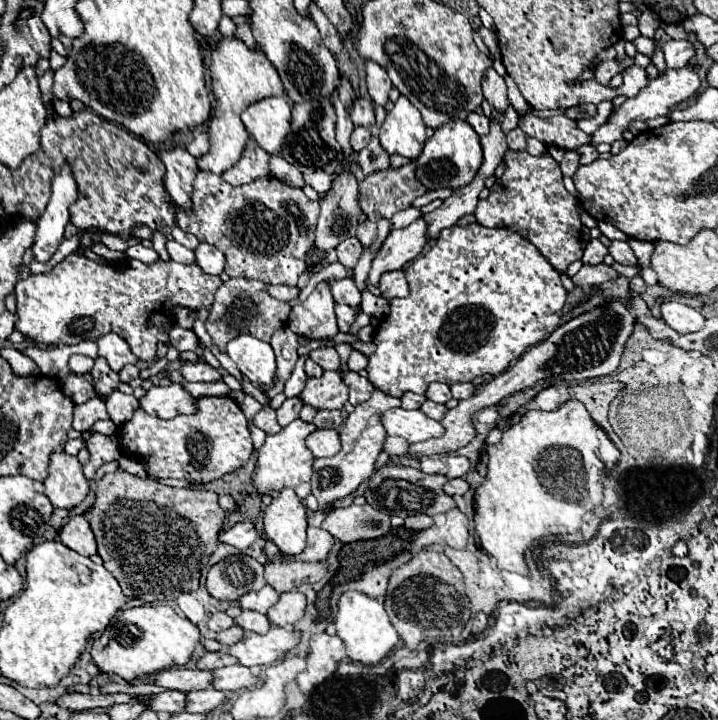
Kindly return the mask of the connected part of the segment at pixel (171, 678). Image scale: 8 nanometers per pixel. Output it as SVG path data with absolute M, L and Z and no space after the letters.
M172 667L172 669L160 671L154 677L154 683L166 689L188 693L188 691L212 687L212 679L214 679L212 671L202 671L196 667Z

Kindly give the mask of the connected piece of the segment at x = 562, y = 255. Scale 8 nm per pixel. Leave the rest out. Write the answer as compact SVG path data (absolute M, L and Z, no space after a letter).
M508 151L506 173L496 179L490 195L478 201L476 221L484 227L506 227L528 239L542 257L558 271L564 273L570 263L582 257L582 223L576 211L576 197L572 197L562 183L562 171L552 155L534 157L526 151Z

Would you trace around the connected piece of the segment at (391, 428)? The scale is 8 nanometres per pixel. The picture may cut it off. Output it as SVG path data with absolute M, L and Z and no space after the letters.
M390 409L384 413L382 417L384 429L388 431L388 435L398 435L404 437L408 443L416 443L416 441L426 441L430 437L438 437L444 435L444 427L426 417L422 411L406 411L406 409Z

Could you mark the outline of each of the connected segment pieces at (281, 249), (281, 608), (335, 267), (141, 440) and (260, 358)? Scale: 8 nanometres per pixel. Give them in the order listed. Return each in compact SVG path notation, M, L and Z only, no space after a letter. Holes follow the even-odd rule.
M198 173L192 205L192 211L178 211L176 225L196 235L200 241L218 247L226 255L228 277L246 277L294 287L298 277L322 257L314 251L314 227L320 203L310 201L302 189L294 189L276 177L260 177L250 185L232 189L214 173ZM230 191L234 191L236 209L228 209Z
M288 591L282 593L280 601L266 613L272 625L294 625L298 619L302 619L306 613L306 595L300 591Z
M332 263L330 267L326 267L324 271L320 271L316 277L312 277L310 279L310 283L306 285L306 289L300 293L300 297L298 299L294 299L294 301L288 301L290 305L294 305L294 303L302 303L302 299L306 299L312 291L314 291L314 287L320 283L320 281L324 281L324 279L328 279L328 277L332 277L332 279L342 279L344 275L350 275L352 277L352 271L350 269L346 269L342 263Z
M202 397L196 401L198 411L194 415L176 415L174 419L158 419L154 415L148 415L142 409L136 409L132 419L126 421L122 427L116 429L116 437L120 443L120 449L128 457L136 457L148 473L156 477L172 477L172 479L186 479L196 485L208 485L226 473L232 473L248 463L252 457L252 439L248 431L246 417L242 409L230 399L230 397Z
M240 335L226 347L228 357L238 365L242 375L258 387L268 387L276 375L276 357L270 343L252 335Z

